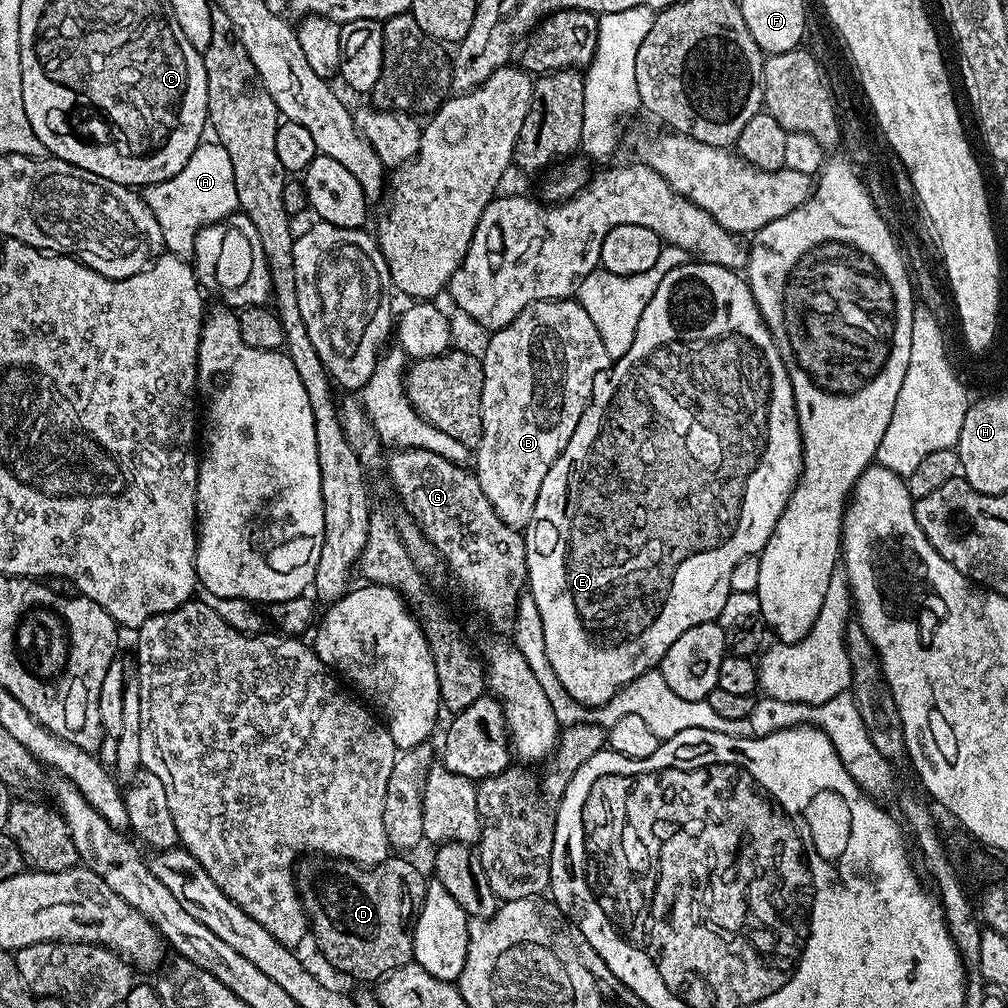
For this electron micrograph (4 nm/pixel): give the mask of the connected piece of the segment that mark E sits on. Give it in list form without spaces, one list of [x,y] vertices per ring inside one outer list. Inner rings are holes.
[[[680,262],[677,263],[674,270],[664,273],[662,282],[656,283],[654,298],[650,298],[646,310],[642,310],[642,318],[638,318],[638,330],[634,334],[634,342],[630,342],[630,350],[626,350],[626,354],[622,358],[618,358],[608,371],[600,372],[594,378],[592,399],[588,401],[586,410],[578,422],[566,450],[562,450],[562,454],[556,459],[554,466],[550,466],[550,474],[546,474],[546,478],[542,482],[542,490],[538,490],[538,502],[534,506],[534,514],[530,518],[527,528],[522,532],[526,550],[526,570],[528,571],[526,588],[529,593],[532,591],[531,607],[536,608],[540,615],[540,629],[546,642],[546,658],[568,697],[585,709],[599,708],[600,705],[610,702],[622,690],[624,684],[634,682],[643,672],[655,669],[666,654],[666,650],[670,650],[670,646],[674,646],[674,642],[678,642],[678,638],[682,638],[682,634],[686,634],[686,630],[699,624],[711,624],[718,620],[719,615],[722,614],[722,608],[726,605],[727,596],[733,592],[730,586],[730,574],[734,574],[734,566],[738,566],[738,562],[742,562],[742,558],[759,556],[760,551],[766,546],[770,534],[774,534],[774,526],[778,526],[778,518],[782,518],[792,497],[792,492],[800,483],[800,471],[804,461],[804,443],[800,437],[800,419],[796,413],[794,390],[788,368],[784,365],[784,355],[781,354],[758,306],[752,303],[752,291],[748,289],[747,279],[739,271],[732,271],[720,265],[695,263],[683,264]]]

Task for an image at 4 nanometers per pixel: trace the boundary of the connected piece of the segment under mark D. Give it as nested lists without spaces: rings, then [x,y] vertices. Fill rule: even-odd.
[[[319,854],[309,855],[307,858],[301,859],[295,865],[294,875],[296,878],[296,892],[300,896],[300,901],[304,907],[304,912],[308,916],[308,927],[310,929],[311,939],[316,939],[316,948],[324,955],[324,960],[332,968],[337,968],[340,972],[345,972],[348,976],[360,980],[356,982],[379,982],[384,977],[389,976],[394,970],[398,970],[402,966],[413,963],[412,954],[412,930],[416,923],[416,914],[420,911],[420,906],[424,902],[424,889],[426,887],[426,876],[423,876],[414,865],[408,861],[408,858],[400,858],[404,860],[395,860],[389,858],[381,864],[373,864],[371,866],[361,866],[350,862],[349,860],[339,860],[336,856],[321,856]]]

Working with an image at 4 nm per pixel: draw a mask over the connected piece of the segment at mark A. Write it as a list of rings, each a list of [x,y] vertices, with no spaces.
[[[201,142],[197,146],[194,154],[190,154],[190,162],[186,162],[186,166],[182,166],[174,178],[147,185],[142,192],[146,206],[150,206],[154,218],[158,218],[158,226],[162,226],[165,249],[171,255],[181,258],[191,257],[196,235],[207,224],[227,220],[238,208],[230,154],[226,154],[220,143],[208,143]]]

